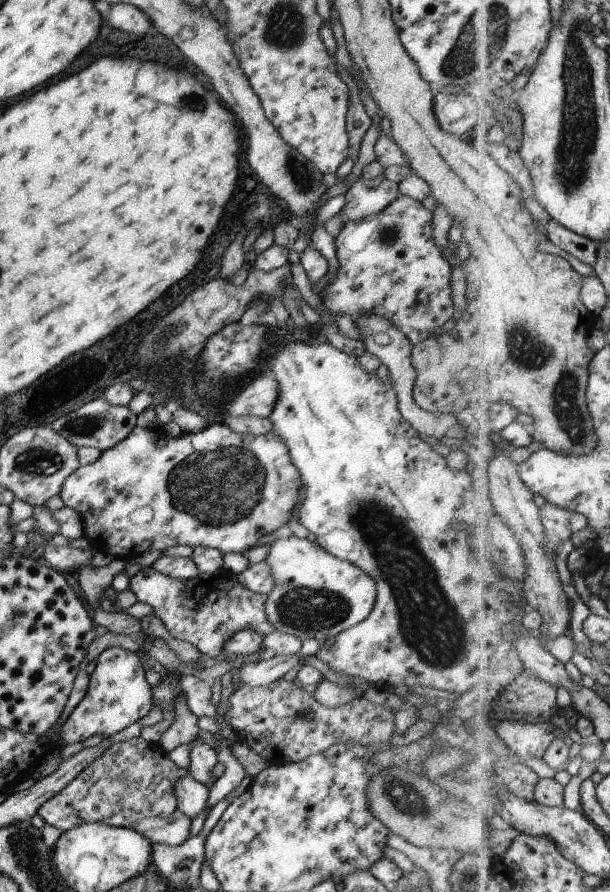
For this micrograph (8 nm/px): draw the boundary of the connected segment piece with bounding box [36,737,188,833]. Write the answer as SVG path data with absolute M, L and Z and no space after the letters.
M140 737L111 744L97 760L89 762L53 798L37 808L46 825L60 833L84 823L111 827L129 827L141 818L171 816L176 810L173 782L188 776L177 768L157 744L150 745Z

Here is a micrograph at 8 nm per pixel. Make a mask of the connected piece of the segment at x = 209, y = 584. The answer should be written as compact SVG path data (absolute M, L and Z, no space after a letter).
M145 567L129 578L128 590L135 594L136 601L153 608L152 613L163 623L172 638L189 642L200 654L214 658L221 653L223 642L229 640L235 630L249 628L261 636L274 632L265 618L266 596L247 590L239 584L236 576L224 569L207 575L198 572L193 579L184 583Z

